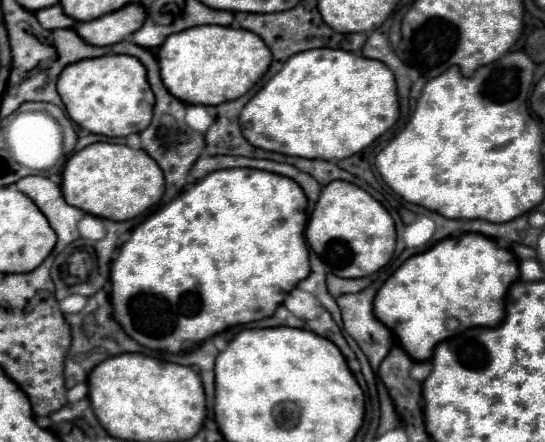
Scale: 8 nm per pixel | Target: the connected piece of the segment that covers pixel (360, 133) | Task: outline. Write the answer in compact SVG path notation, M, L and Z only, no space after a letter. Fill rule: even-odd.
M314 48L290 56L282 70L252 96L240 114L240 128L244 138L256 148L288 156L336 162L370 146L378 136L396 124L398 116L400 106L396 80L386 64L348 50Z

